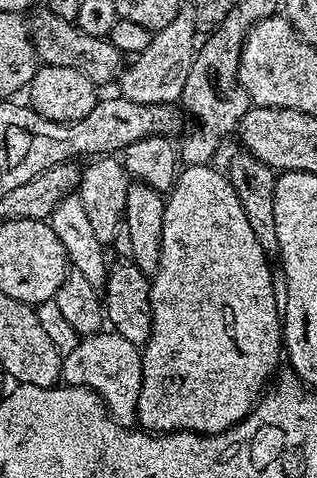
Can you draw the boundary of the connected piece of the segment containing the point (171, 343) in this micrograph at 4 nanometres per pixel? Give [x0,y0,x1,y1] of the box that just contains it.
[137,163,284,435]

